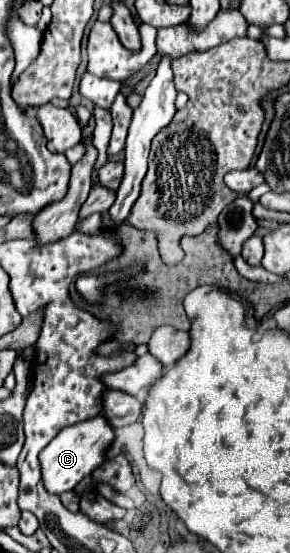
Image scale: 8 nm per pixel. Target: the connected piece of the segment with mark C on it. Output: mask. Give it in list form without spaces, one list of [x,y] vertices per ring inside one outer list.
[[[100,416],[64,428],[40,454],[40,472],[46,492],[62,494],[74,490],[84,476],[92,474],[104,462],[104,452],[112,442],[114,442],[114,432],[108,426],[106,418]]]

